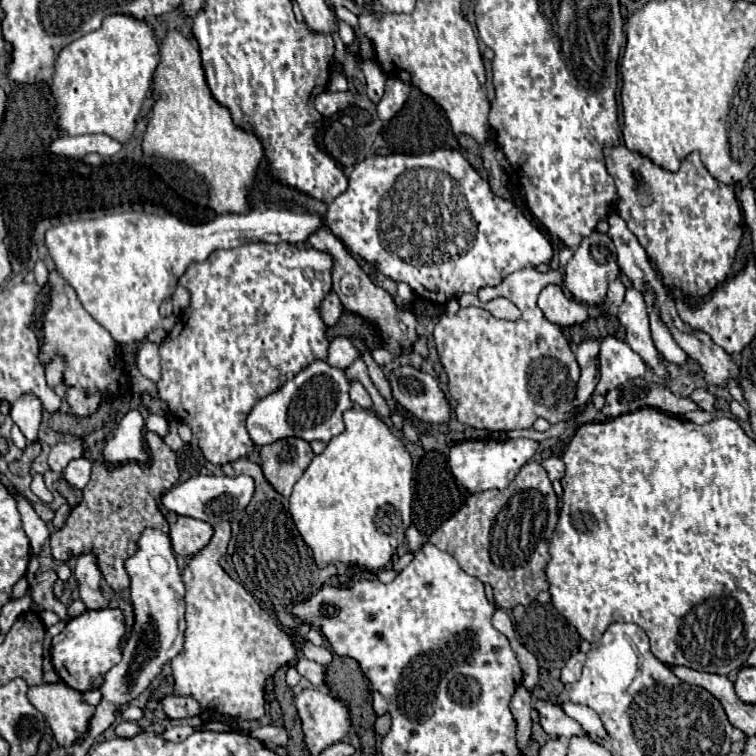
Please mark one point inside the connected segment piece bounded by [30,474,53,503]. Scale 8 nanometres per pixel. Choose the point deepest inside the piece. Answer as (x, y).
(37, 486)

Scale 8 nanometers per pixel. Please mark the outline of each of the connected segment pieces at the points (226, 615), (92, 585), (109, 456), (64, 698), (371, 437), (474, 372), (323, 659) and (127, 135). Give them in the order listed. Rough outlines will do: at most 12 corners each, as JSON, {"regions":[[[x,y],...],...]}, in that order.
{"regions":[[[231,524],[181,574],[175,692],[241,720],[299,642],[221,568]],[[93,552],[75,566],[81,600],[87,608],[107,608],[99,592],[101,570]],[[143,416],[121,418],[103,448],[105,464],[147,464]],[[61,680],[31,686],[59,746],[87,732],[95,712]],[[343,412],[289,512],[317,564],[385,568],[411,526],[413,460]],[[509,274],[433,330],[455,418],[523,430],[571,410],[579,366],[537,306],[563,276]],[[307,640],[301,652],[321,666],[329,666],[333,652],[329,648],[317,648]],[[107,16],[55,60],[69,136],[129,142],[157,64],[145,22]]]}

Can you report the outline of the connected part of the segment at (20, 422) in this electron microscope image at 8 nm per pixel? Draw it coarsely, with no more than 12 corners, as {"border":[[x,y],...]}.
{"border":[[21,396],[11,418],[27,438],[37,440],[43,404]]}

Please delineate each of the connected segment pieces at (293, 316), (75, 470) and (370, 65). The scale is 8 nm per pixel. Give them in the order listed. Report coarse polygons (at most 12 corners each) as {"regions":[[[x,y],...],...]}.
{"regions":[[[215,250],[159,346],[159,398],[207,462],[327,360],[331,256]],[[73,460],[65,470],[69,486],[83,490],[89,482],[91,460]],[[373,60],[363,62],[367,96],[379,102],[385,88],[385,74]]]}

